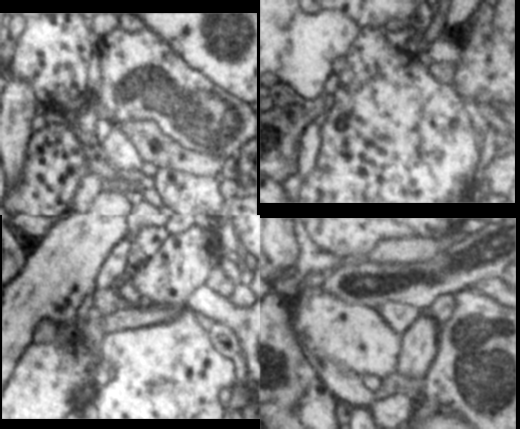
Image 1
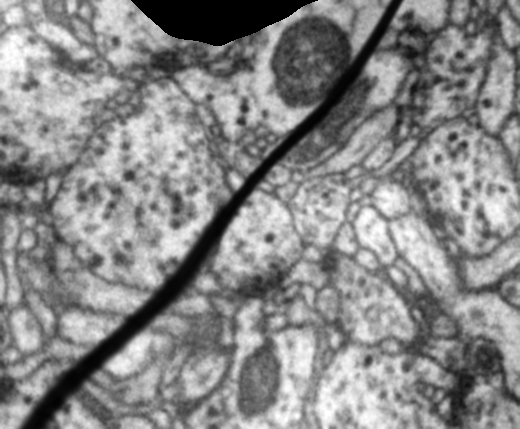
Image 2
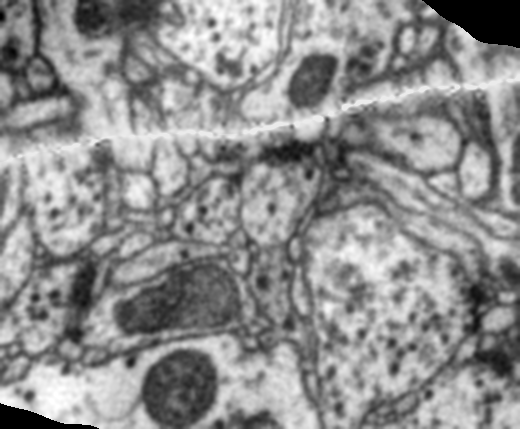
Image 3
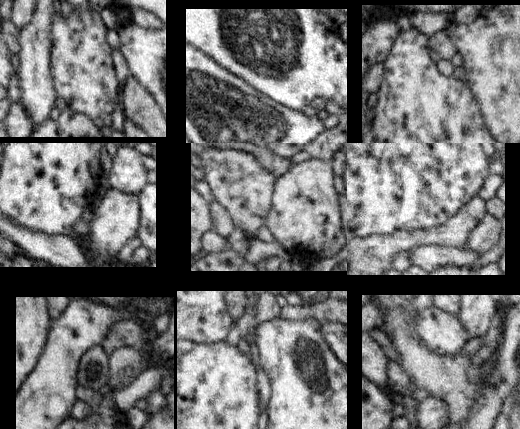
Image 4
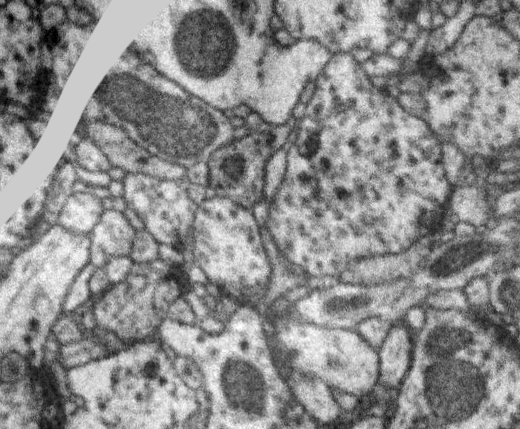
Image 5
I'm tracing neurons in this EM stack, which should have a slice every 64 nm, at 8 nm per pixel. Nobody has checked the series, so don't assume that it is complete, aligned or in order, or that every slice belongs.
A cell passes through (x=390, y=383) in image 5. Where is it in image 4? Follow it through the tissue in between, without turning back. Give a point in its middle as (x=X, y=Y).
(x=474, y=306)

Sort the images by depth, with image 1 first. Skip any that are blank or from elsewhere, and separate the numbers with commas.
1, 5, 3, 2, 4

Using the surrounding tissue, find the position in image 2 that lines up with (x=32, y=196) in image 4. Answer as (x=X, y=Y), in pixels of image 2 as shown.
(x=486, y=212)

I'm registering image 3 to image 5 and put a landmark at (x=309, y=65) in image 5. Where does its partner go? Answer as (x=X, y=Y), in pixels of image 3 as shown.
(x=301, y=411)

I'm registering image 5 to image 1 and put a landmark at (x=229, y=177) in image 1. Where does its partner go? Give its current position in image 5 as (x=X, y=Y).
(x=193, y=182)

